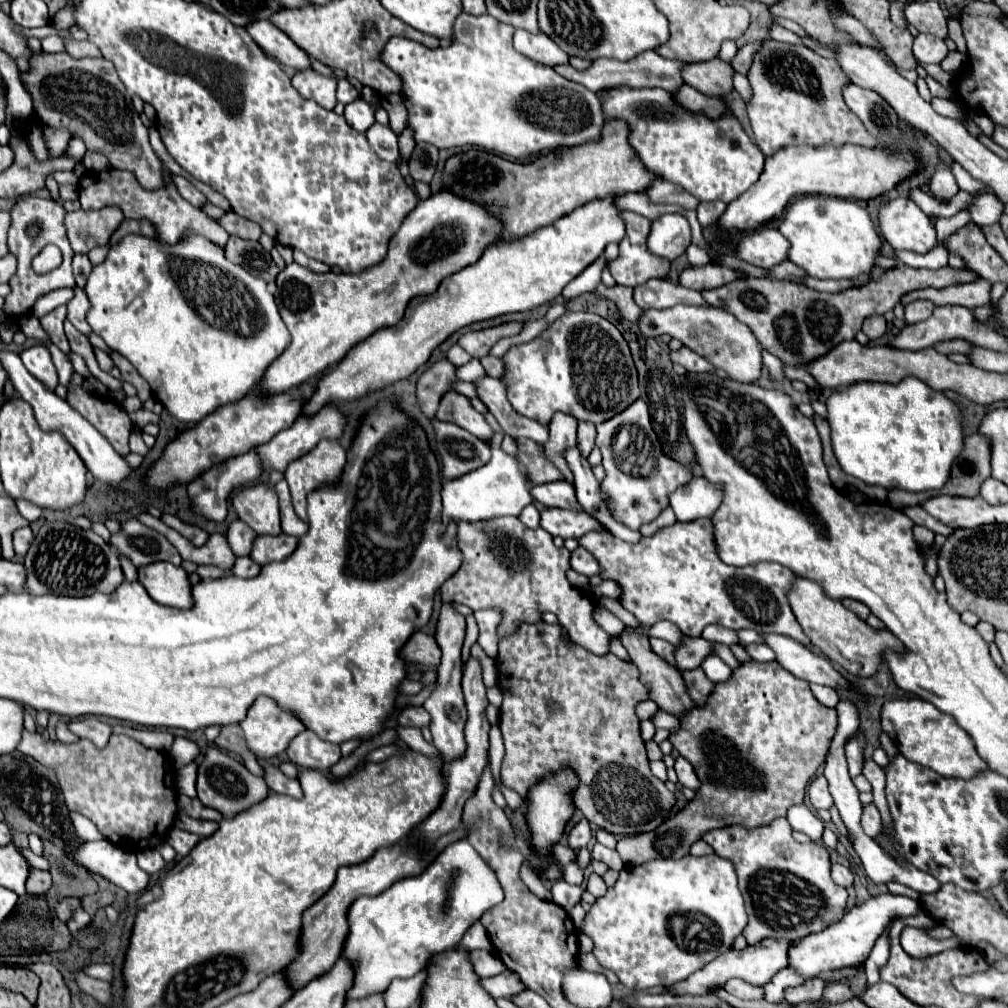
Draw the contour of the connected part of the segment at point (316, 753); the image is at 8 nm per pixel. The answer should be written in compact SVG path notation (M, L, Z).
M304 730L290 742L290 746L286 748L286 754L290 762L294 762L296 766L326 772L332 764L340 760L340 746L324 742L316 738L314 732Z

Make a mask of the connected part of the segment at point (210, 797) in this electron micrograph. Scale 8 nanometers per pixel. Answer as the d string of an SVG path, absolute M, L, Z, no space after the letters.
M208 748L204 754L204 762L198 766L198 782L196 782L198 798L204 806L210 806L224 814L224 818L234 818L236 814L248 810L256 802L262 802L268 796L268 786L264 778L258 778L246 770L240 762L230 758L218 748Z

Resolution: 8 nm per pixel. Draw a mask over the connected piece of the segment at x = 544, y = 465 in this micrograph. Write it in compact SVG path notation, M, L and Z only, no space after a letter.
M520 438L516 458L526 468L528 478L530 478L532 484L544 484L544 482L562 480L562 472L542 454L542 446L536 444L534 440Z

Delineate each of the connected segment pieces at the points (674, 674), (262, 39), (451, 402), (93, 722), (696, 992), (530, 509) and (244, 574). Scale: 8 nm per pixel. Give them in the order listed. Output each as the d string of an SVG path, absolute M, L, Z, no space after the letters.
M622 632L620 638L622 638L622 644L624 644L624 648L628 650L632 662L638 666L642 682L646 682L646 686L650 686L650 698L652 698L660 708L664 708L666 712L670 712L670 714L674 714L674 716L680 718L682 712L686 712L688 708L694 706L694 702L692 702L690 696L686 694L684 680L682 680L680 672L678 672L672 664L668 664L664 658L660 658L658 654L654 654L654 650L650 648L650 642L648 642L646 636L638 636L638 634L634 634L634 632L632 632L632 634Z
M268 20L252 22L246 30L266 54L274 56L284 66L294 68L294 70L310 70L312 68L310 56L306 52L302 52L280 28L276 28Z
M454 390L444 394L444 398L440 402L440 408L436 412L436 418L444 420L444 422L458 424L460 428L468 430L470 434L478 436L484 442L490 442L492 436L494 436L494 430L488 426L486 418L472 406L470 398L462 396Z
M92 716L68 722L68 730L74 732L78 738L90 740L96 748L104 748L108 744L110 734L112 734L110 726L106 722L100 722L96 718L92 718Z
M764 940L756 946L746 946L744 950L728 950L726 954L722 954L720 958L716 958L714 962L706 964L702 970L694 972L690 978L676 982L670 988L664 988L664 994L672 994L672 996L702 996L708 994L716 988L722 988L730 978L740 978L752 986L764 986L778 970L788 966L788 948L790 942L788 940Z
M534 504L526 506L518 518L520 518L526 526L530 526L530 528L538 528L538 526L540 526L540 512L536 510Z
M246 556L246 558L236 558L236 566L232 566L230 572L234 576L240 576L240 578L252 578L260 572L260 566Z

